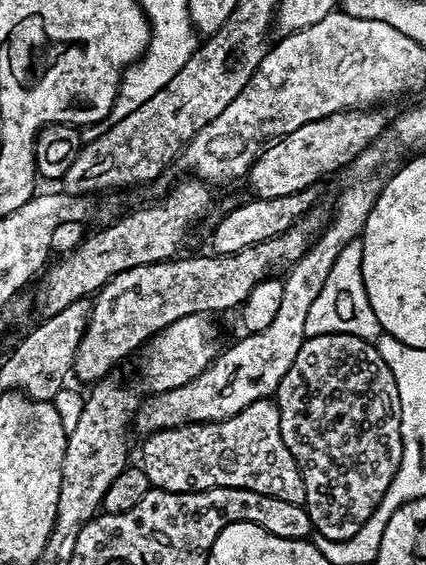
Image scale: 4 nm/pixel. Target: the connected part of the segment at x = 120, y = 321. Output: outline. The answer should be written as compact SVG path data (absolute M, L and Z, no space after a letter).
M315 207L309 209L302 218L288 231L276 235L272 239L264 239L252 247L244 247L244 251L235 253L214 253L210 257L185 257L179 256L177 259L161 261L155 265L141 265L132 267L128 271L120 271L105 285L99 289L93 298L90 306L90 318L82 338L78 344L78 350L74 355L73 376L79 377L82 381L97 383L103 377L113 374L114 367L125 359L129 353L136 349L141 350L157 333L168 328L176 319L184 319L193 313L211 315L210 313L222 313L225 309L237 310L242 302L248 299L252 287L256 287L261 281L267 280L278 268L289 267L295 261L299 261L311 245L318 240L318 236L326 227L326 222L330 220L332 213L329 208Z

